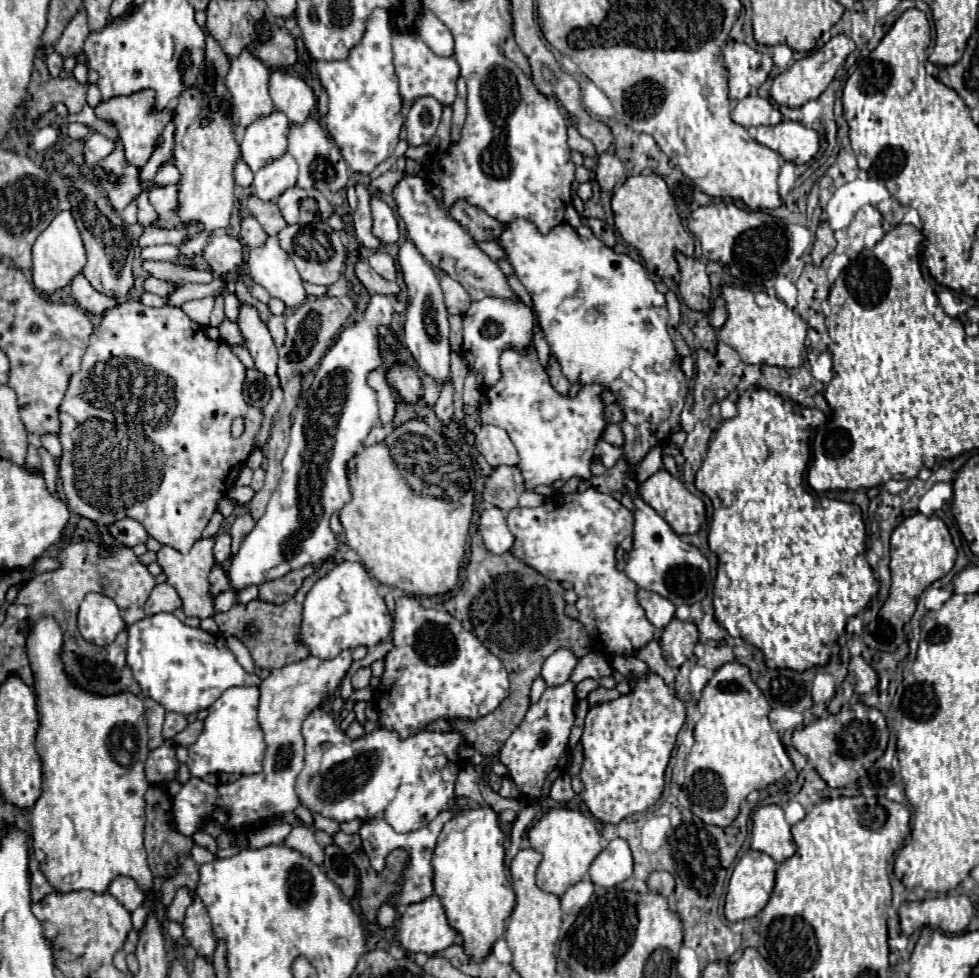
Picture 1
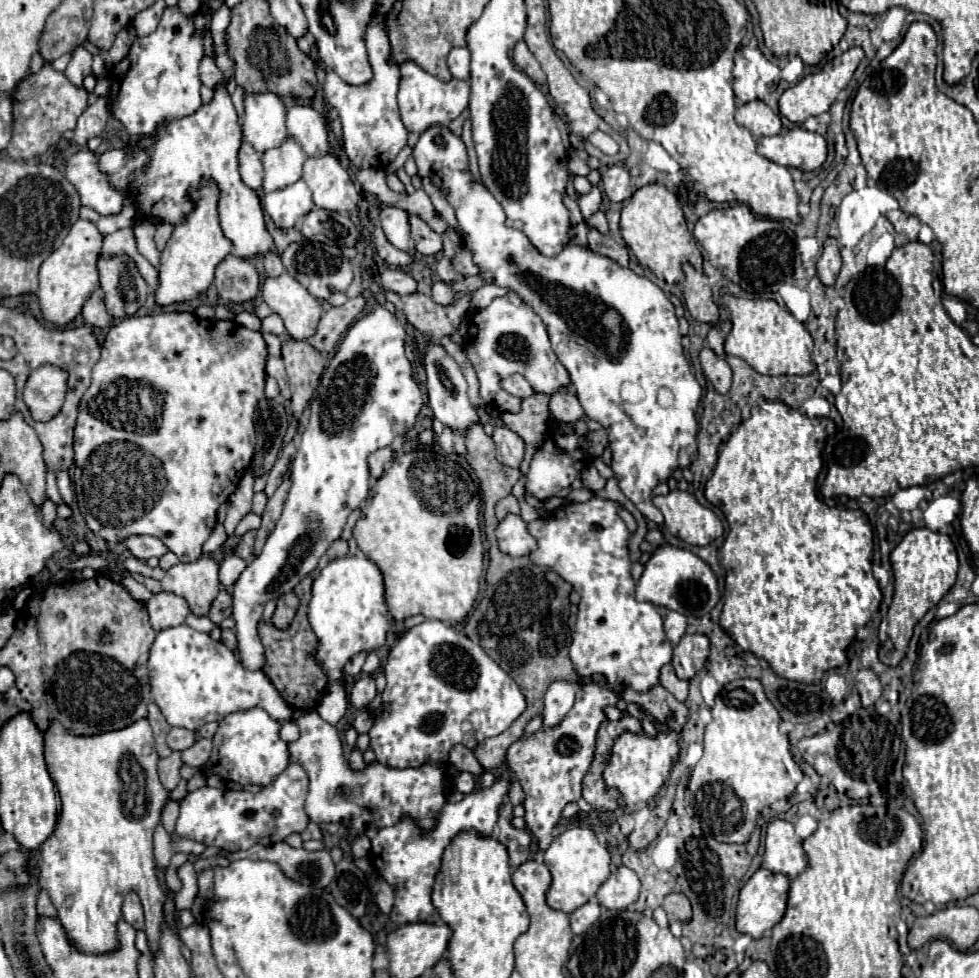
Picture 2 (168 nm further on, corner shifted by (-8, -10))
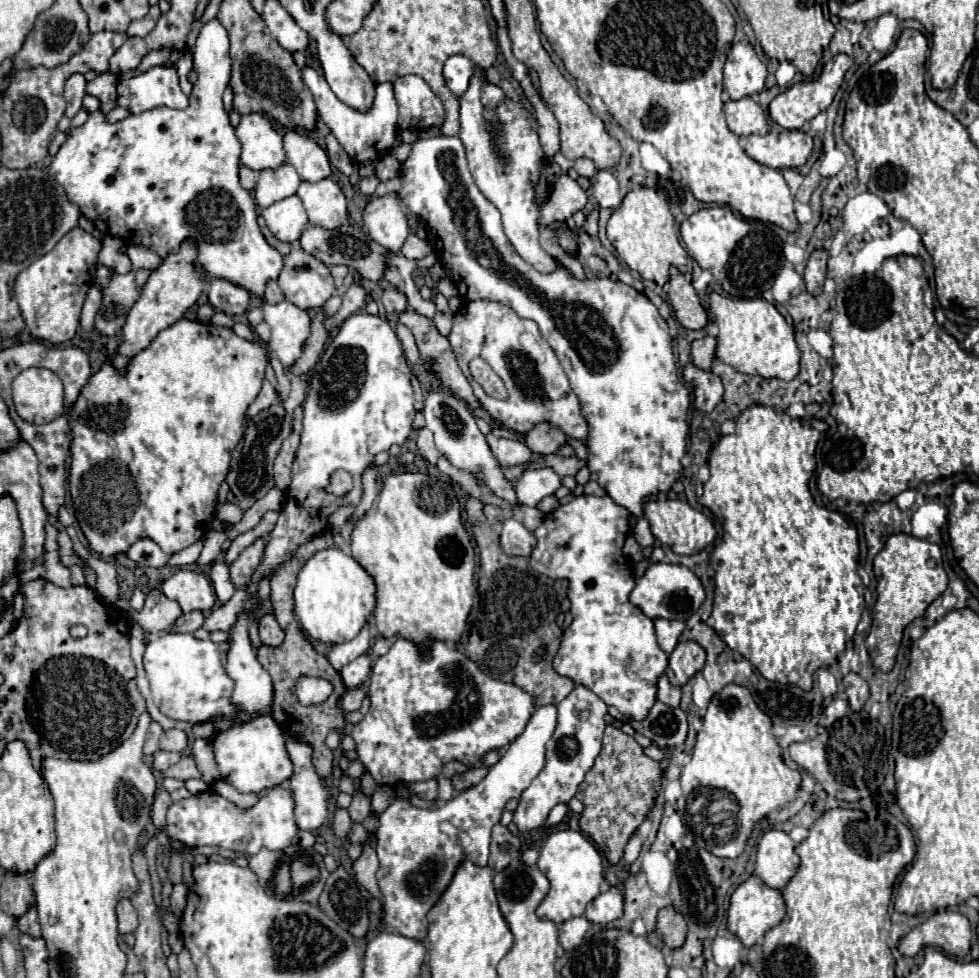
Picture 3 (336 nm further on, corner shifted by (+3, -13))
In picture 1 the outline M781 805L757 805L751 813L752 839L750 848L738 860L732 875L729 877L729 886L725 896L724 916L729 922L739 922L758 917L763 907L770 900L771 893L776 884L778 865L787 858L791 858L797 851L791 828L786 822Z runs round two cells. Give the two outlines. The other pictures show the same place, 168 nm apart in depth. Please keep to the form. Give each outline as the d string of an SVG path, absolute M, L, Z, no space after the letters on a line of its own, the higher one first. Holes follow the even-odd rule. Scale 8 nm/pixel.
M757 805L751 813L752 839L750 848L767 854L778 862L783 863L797 851L791 828L786 822L781 805Z
M753 849L747 850L744 856L738 860L734 867L735 870L729 877L729 886L724 900L724 916L729 922L739 922L747 920L747 918L758 917L760 911L769 902L774 890L778 865L778 862L775 862L767 854Z

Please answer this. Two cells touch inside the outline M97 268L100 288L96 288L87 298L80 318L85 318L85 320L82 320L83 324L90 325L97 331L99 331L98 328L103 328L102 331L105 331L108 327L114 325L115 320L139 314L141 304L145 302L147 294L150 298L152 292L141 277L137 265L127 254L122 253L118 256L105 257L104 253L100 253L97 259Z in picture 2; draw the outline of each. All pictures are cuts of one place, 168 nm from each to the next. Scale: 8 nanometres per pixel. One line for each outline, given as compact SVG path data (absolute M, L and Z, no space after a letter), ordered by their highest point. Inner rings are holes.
M100 253L97 268L107 313L115 320L139 314L141 304L145 302L147 294L150 298L152 292L130 256L122 253L118 256L105 257L104 253Z
M101 287L96 288L87 298L80 318L85 318L85 320L82 320L83 324L90 325L97 331L99 331L98 328L103 328L102 331L105 331L108 327L114 325L115 319L107 313Z

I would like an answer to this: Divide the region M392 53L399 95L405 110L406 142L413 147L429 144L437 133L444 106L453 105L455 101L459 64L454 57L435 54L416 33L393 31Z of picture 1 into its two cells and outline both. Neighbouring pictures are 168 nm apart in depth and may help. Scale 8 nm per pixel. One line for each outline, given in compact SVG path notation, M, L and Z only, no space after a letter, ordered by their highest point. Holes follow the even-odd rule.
M392 33L393 67L395 67L396 78L399 86L399 95L402 100L403 110L410 109L414 102L423 97L435 98L442 106L453 105L457 94L456 82L460 78L459 64L454 57L438 56L429 49L429 46L421 40L416 33Z
M423 97L405 110L404 127L409 146L419 147L431 143L437 133L443 108L435 98Z

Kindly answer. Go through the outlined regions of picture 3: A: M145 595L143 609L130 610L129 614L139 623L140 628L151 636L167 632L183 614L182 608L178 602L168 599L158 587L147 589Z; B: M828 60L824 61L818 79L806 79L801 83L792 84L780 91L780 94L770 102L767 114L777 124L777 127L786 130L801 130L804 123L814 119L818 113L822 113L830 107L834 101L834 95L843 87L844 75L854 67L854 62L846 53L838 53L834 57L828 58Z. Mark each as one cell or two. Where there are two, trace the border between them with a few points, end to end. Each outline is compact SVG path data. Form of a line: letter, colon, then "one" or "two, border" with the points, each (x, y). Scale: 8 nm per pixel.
A: one
B: one

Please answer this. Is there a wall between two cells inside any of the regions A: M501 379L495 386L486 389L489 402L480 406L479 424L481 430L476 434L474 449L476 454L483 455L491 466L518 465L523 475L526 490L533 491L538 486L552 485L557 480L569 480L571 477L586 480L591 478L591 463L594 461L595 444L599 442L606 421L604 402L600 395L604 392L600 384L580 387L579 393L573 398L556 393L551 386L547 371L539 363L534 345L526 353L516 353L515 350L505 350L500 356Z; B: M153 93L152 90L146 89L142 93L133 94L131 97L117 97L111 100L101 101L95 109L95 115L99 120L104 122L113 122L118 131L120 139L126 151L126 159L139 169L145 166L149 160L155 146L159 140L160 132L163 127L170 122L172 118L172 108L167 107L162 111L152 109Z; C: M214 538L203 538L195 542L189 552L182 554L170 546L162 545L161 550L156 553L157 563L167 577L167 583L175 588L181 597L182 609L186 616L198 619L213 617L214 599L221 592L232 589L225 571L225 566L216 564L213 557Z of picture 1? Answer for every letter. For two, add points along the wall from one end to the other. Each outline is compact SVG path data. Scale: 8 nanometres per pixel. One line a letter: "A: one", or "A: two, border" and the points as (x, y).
A: two, border (481, 425), (483, 423), (497, 425), (506, 431), (517, 452), (518, 464)
B: one
C: two, border (216, 564), (208, 573), (207, 579), (208, 594), (213, 599)

